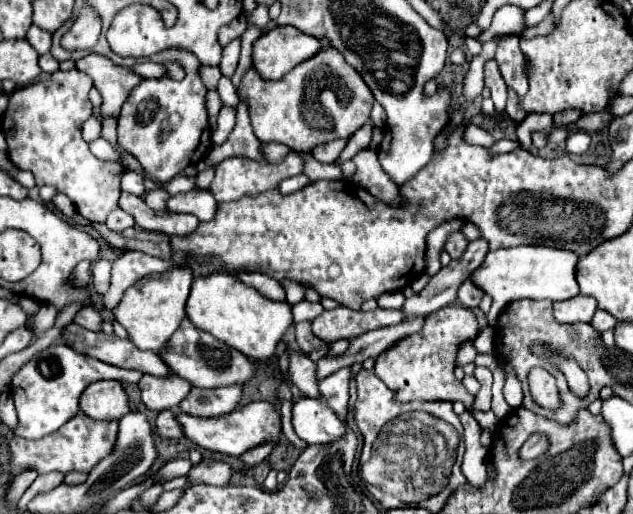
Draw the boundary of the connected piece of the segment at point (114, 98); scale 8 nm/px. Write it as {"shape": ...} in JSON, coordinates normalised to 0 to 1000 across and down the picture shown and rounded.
{"shape":[[[147,101],[122,117],[122,136],[141,144],[147,152],[150,171],[160,179],[163,230],[188,226],[188,210],[194,206],[207,175],[226,160],[226,148],[210,140],[207,132],[185,128],[179,117],[160,105],[147,105]]]}

